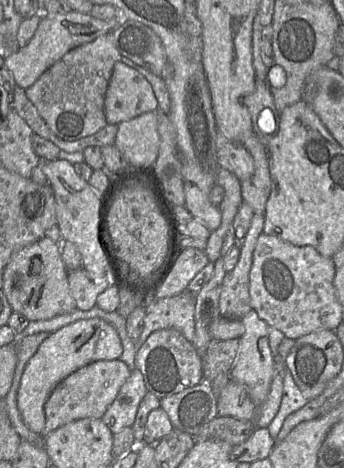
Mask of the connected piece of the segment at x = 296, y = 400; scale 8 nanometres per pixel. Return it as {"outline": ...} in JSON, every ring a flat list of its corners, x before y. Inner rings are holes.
{"outline":[[286,367,283,379,281,404,276,416,267,427,274,440,278,436,286,418,301,409,307,404,307,402,308,400,303,396,302,392,296,385,291,372]]}

